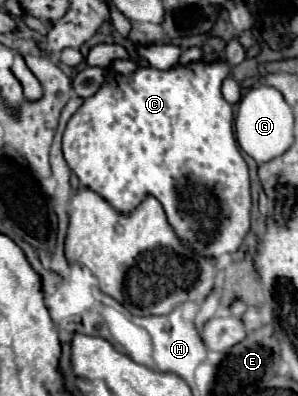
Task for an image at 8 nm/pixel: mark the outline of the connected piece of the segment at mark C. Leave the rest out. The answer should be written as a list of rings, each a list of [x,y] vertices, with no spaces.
[[[234,38],[226,46],[224,60],[218,60],[218,62],[202,62],[200,60],[200,62],[190,62],[186,66],[174,66],[174,68],[170,68],[166,72],[156,70],[152,66],[140,66],[140,70],[136,70],[130,76],[122,76],[122,74],[110,72],[106,76],[106,82],[100,86],[100,90],[92,98],[86,98],[86,102],[70,118],[70,122],[66,126],[66,132],[64,132],[64,142],[62,142],[64,158],[68,162],[68,166],[74,170],[74,174],[80,178],[80,184],[92,188],[96,194],[100,194],[104,200],[108,200],[118,212],[126,212],[126,214],[132,212],[144,200],[146,194],[154,194],[162,202],[162,206],[166,210],[166,216],[168,216],[168,222],[172,224],[172,228],[178,234],[178,238],[182,242],[186,242],[186,244],[190,244],[192,250],[196,250],[198,254],[216,256],[216,258],[220,258],[222,254],[236,252],[240,248],[240,244],[244,242],[246,232],[250,230],[250,208],[252,208],[250,176],[248,176],[248,166],[246,166],[244,158],[240,156],[238,142],[234,138],[234,130],[232,130],[234,128],[234,112],[232,112],[232,106],[222,98],[220,86],[222,86],[222,80],[226,76],[230,76],[232,68],[238,66],[244,58],[246,58],[246,52],[244,52],[242,44]]]

